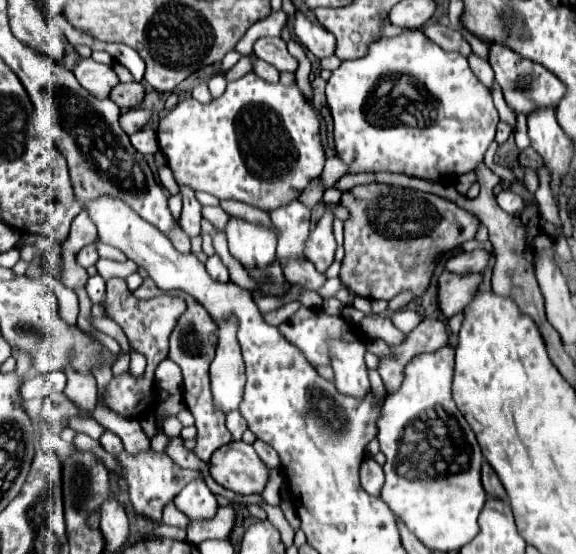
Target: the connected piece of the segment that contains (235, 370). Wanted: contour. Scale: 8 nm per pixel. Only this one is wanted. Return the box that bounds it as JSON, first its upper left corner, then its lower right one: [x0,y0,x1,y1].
[211,324,245,416]

